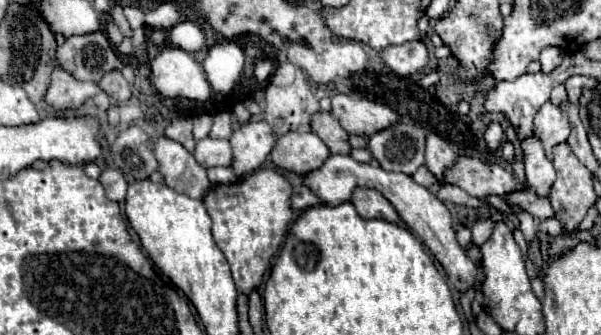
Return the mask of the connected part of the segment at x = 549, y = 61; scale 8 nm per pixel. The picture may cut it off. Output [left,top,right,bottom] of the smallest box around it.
[539,46,563,72]

